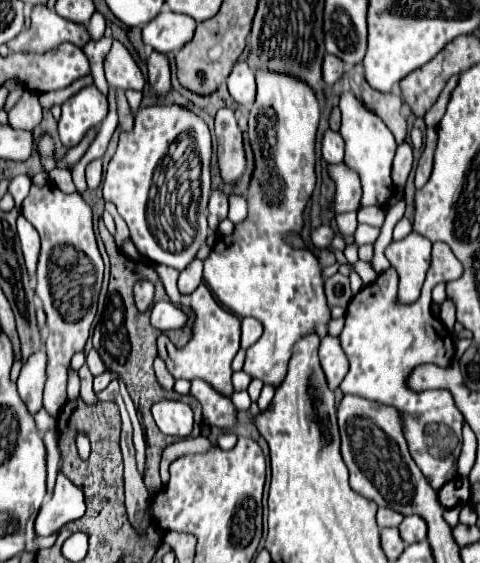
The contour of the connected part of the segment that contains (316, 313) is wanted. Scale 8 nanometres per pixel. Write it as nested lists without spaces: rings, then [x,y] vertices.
[[[260,68],[256,72],[256,86],[258,92],[248,120],[248,136],[256,158],[256,170],[248,188],[250,216],[248,220],[240,222],[230,236],[222,236],[216,240],[210,256],[204,260],[204,282],[230,312],[240,318],[252,316],[262,322],[264,334],[260,336],[258,344],[248,348],[244,372],[252,378],[262,380],[264,384],[278,388],[286,378],[286,366],[296,342],[306,334],[318,334],[320,338],[324,338],[328,334],[330,322],[330,308],[326,304],[324,280],[320,276],[320,264],[316,256],[312,252],[288,246],[282,238],[284,232],[302,230],[302,212],[316,184],[314,142],[320,118],[320,104],[316,92],[308,84],[302,84],[302,80],[294,80],[294,76],[282,76],[282,72],[266,72],[266,68]]]

